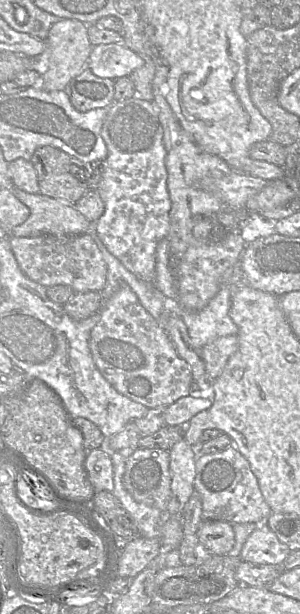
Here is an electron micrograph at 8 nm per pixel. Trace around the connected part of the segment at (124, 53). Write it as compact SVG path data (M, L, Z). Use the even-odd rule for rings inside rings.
M111 43L92 47L87 68L101 78L116 80L130 76L145 60L124 44Z

